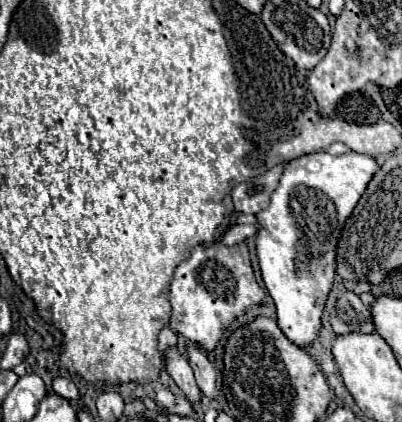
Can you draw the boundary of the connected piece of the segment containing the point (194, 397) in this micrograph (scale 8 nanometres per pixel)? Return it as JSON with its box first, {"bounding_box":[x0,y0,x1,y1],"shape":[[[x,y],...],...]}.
{"bounding_box":[165,348,201,404],"shape":[[[169,348],[167,350],[167,364],[165,370],[169,372],[169,376],[175,380],[175,384],[181,388],[181,392],[187,396],[187,400],[191,404],[201,400],[201,390],[193,378],[193,370],[189,366],[189,362],[177,352],[177,348]]]}

